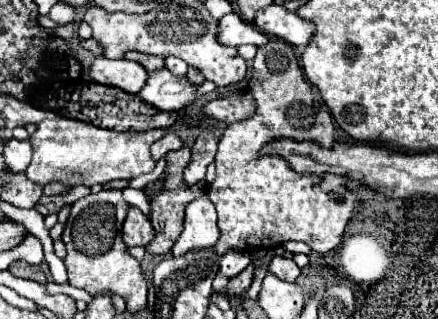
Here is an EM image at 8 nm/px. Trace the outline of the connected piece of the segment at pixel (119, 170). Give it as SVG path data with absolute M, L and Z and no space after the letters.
M185 109L175 111L178 115L176 123L166 129L152 129L147 133L113 133L109 129L101 129L77 119L45 119L37 125L37 131L31 135L31 145L33 145L33 161L27 167L25 175L31 181L37 181L37 185L47 185L53 181L59 181L63 185L85 185L91 187L95 183L107 183L111 179L133 179L135 175L145 175L155 169L155 159L151 157L150 147L157 140L168 133L175 133L183 124Z

